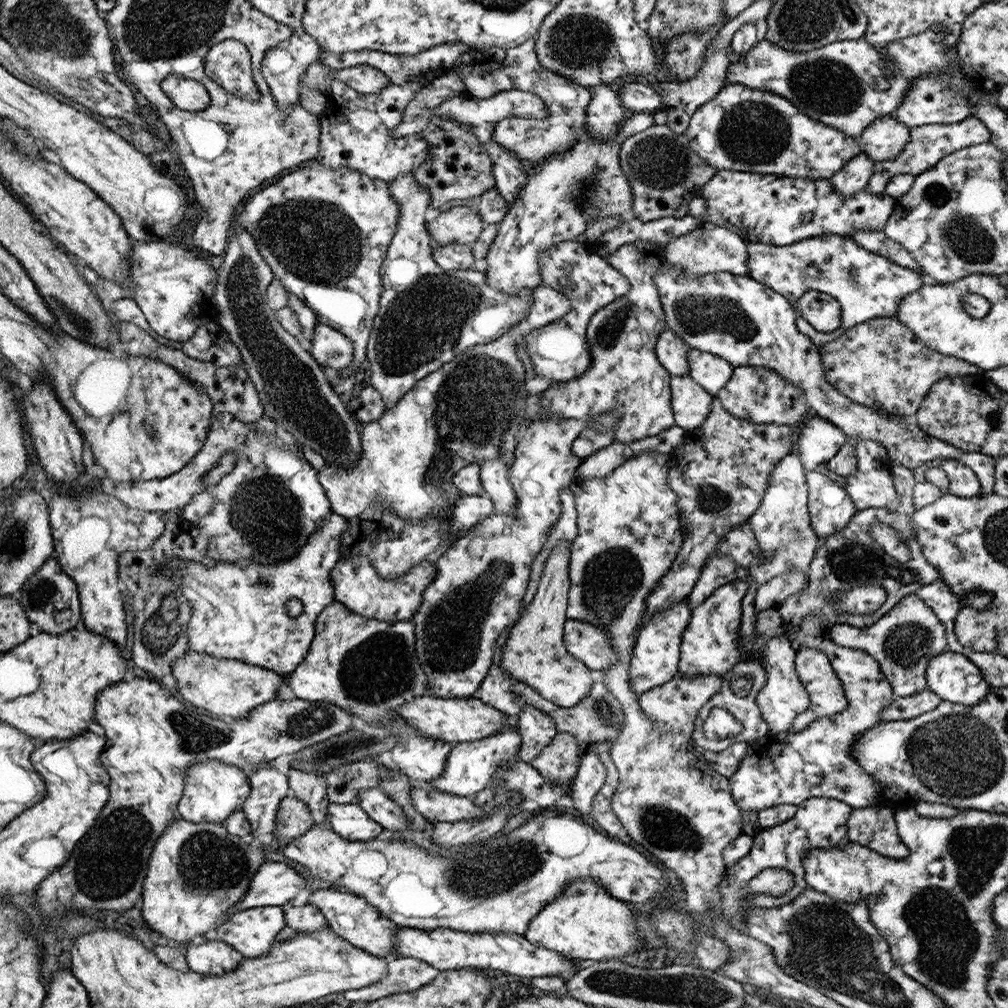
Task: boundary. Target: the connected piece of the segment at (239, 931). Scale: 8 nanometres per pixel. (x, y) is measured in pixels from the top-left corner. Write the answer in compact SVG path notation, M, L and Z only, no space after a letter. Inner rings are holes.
M263 906L238 911L216 930L216 941L227 943L240 951L245 958L258 958L266 954L276 943L276 936L286 926L286 912L281 906Z

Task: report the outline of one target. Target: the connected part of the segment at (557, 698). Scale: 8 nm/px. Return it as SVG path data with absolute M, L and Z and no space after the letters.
M567 540L557 542L546 561L532 602L527 604L525 611L522 611L523 615L509 632L501 650L502 664L500 664L510 677L526 683L540 697L560 707L568 708L578 706L580 701L592 694L596 677L587 664L570 654L566 647L566 638L564 638L571 586L570 558L571 542Z

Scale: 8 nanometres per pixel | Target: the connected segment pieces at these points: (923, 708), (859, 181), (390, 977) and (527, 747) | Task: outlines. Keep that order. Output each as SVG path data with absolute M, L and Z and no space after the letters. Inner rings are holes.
M928 688L905 698L894 697L893 702L883 710L882 722L918 718L921 714L934 710L940 702L941 699Z
M860 151L856 158L846 162L835 177L830 178L832 190L836 190L840 196L856 196L860 190L867 188L873 176L874 163L864 151Z
M398 957L388 961L387 976L380 982L343 992L350 1002L372 1002L390 995L415 991L430 984L439 970L416 958Z
M526 705L517 718L524 738L517 760L531 763L558 734L558 729L549 714L532 705Z

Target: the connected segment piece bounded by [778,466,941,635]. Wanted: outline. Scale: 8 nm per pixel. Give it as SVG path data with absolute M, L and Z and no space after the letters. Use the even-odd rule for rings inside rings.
M894 466L891 469L893 485L900 497L900 504L895 510L887 508L868 508L857 511L848 523L846 528L836 531L831 537L828 537L824 543L819 545L818 552L811 562L809 583L807 587L786 601L778 608L779 615L782 618L782 627L784 635L790 628L798 628L806 615L820 615L827 627L837 624L851 624L856 628L870 626L879 618L882 618L901 598L906 595L915 594L915 592L941 578L938 569L932 566L923 555L922 547L916 540L915 532L912 528L912 515L916 509L912 504L913 488L915 487L915 478L913 472L903 466ZM874 523L884 523L893 526L902 540L910 547L910 560L908 562L898 562L889 554L883 551L873 536L869 534L869 528ZM858 586L881 586L885 588L885 601L874 611L865 615L856 613L841 613L838 610L836 597L844 591ZM830 597L829 601L828 598Z

